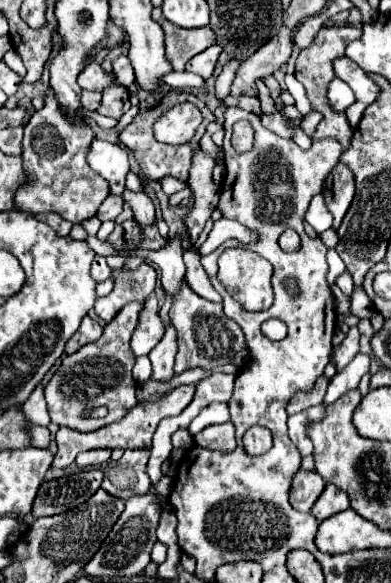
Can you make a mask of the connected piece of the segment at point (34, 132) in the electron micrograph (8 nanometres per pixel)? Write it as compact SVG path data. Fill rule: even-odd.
M52 90L46 92L44 102L46 102L46 106L42 110L36 110L36 114L24 126L22 158L24 158L26 172L30 172L30 182L16 192L16 208L22 212L32 212L32 214L58 212L64 220L76 224L76 222L96 216L100 204L110 194L110 188L108 188L108 182L98 172L92 172L92 168L88 168L86 156L88 156L88 144L92 144L92 140L94 140L94 132L80 122L72 122L64 112L60 112L60 106L58 106Z

